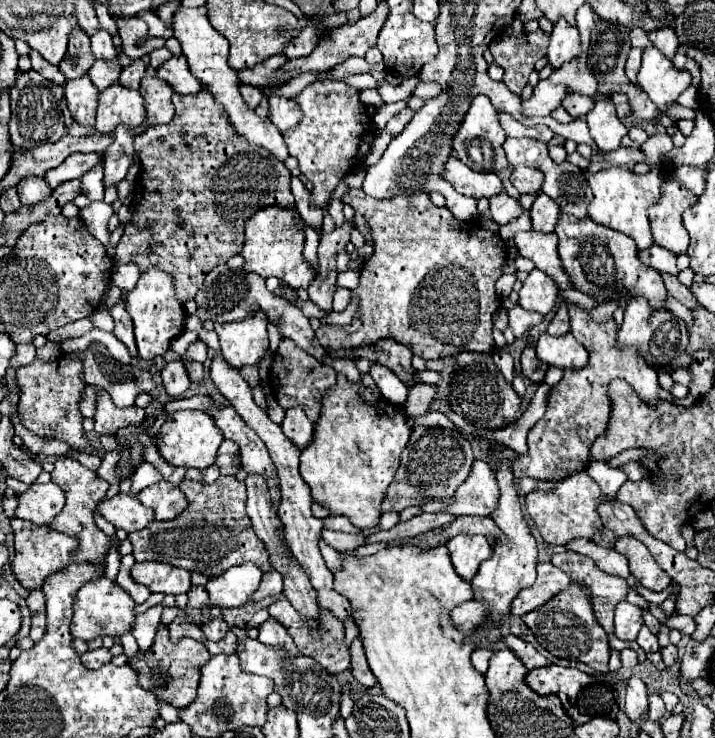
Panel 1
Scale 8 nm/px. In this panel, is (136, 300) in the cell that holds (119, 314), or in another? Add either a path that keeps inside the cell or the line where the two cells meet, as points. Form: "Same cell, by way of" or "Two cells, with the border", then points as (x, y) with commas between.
Two cells, with the border (124, 298), (126, 310), (128, 311), (128, 314), (130, 314), (130, 316), (132, 317), (135, 332), (135, 341), (138, 347), (139, 356)

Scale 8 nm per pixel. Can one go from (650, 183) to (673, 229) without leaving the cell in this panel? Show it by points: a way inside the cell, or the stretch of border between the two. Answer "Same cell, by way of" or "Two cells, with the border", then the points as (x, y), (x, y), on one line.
Two cells, with the border (654, 243), (648, 212), (652, 206), (660, 202), (662, 197), (663, 185), (667, 181), (667, 171), (665, 171), (664, 166)

